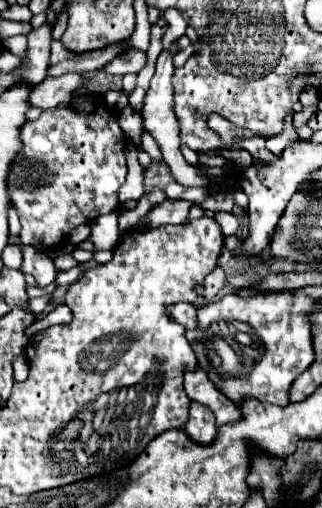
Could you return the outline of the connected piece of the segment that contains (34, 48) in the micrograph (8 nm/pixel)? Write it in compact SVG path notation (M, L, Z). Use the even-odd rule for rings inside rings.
M57 16L51 22L45 22L41 28L33 30L27 36L27 56L21 60L21 66L25 64L27 70L21 72L17 82L27 82L27 86L35 86L45 78L45 72L49 68L49 52L51 52L51 30L57 22Z

